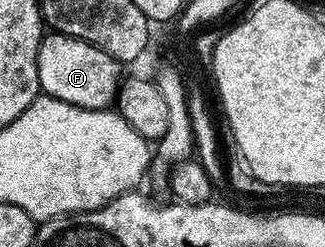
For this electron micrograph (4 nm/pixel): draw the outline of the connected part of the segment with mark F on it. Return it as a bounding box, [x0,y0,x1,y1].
[37,31,123,108]

